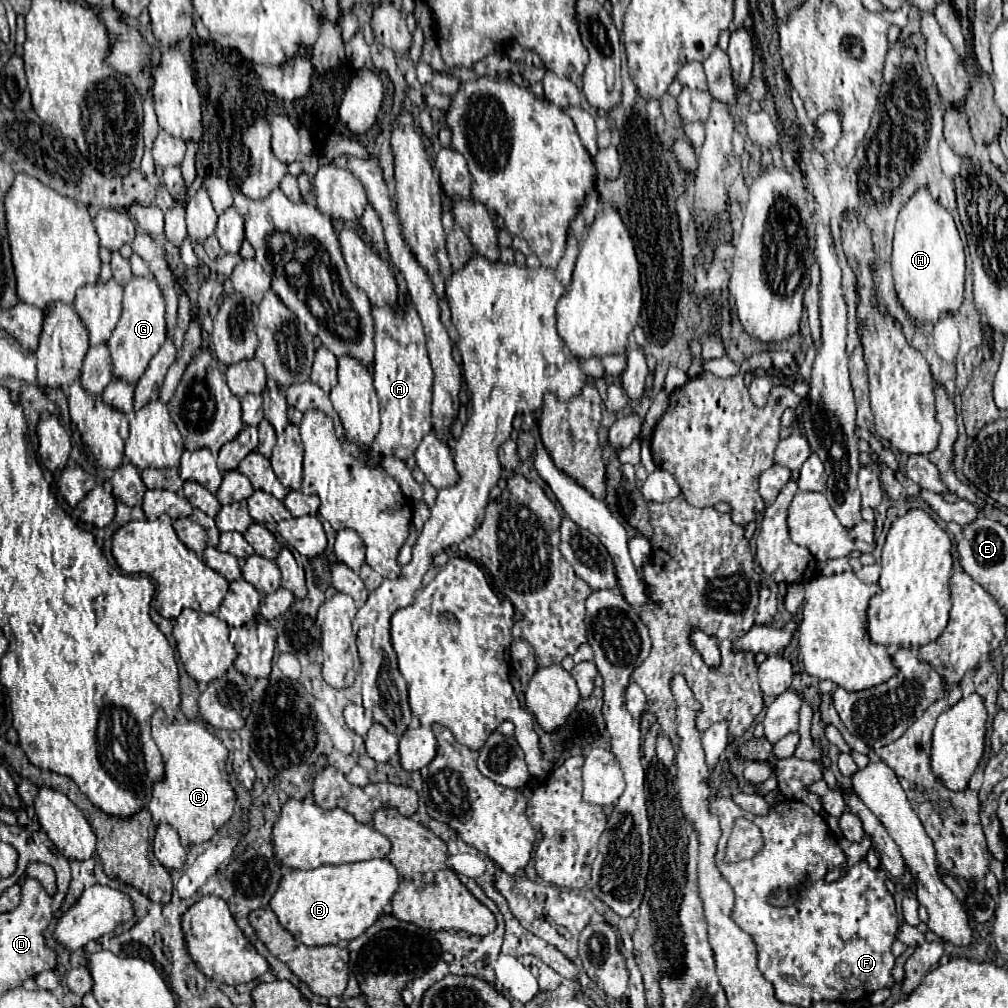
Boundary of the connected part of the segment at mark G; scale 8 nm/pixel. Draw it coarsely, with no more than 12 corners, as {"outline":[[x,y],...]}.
{"outline":[[152,276],[124,288],[108,338],[112,374],[136,384],[166,340]]}

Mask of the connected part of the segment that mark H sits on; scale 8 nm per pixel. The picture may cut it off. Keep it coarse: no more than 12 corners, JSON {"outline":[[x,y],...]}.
{"outline":[[918,188],[894,228],[892,270],[912,320],[964,292],[952,214]]}

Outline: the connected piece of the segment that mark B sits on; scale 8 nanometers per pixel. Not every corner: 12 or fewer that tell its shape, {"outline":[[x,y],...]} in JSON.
{"outline":[[388,858],[292,870],[270,908],[298,942],[364,934],[390,904]]}

